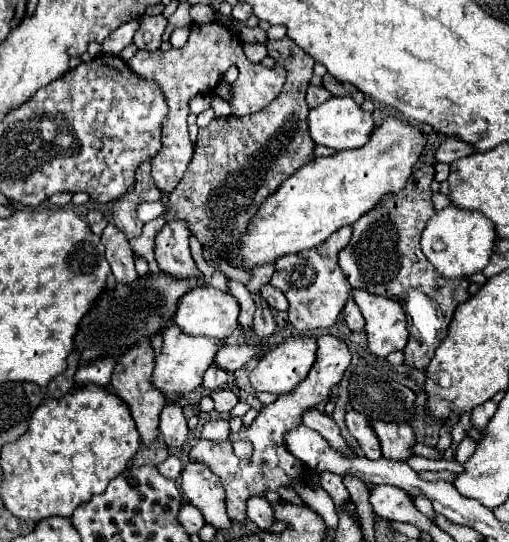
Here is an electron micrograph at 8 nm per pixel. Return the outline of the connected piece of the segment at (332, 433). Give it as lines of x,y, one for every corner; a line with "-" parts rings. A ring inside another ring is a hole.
309,408
309,410
303,412
301,420
303,420
305,426
313,428
315,432
319,432
333,448
337,448
337,450
341,450
341,452
345,452
345,454
355,454
355,452
347,446
347,442
341,438
339,428
337,428
337,424
333,422
333,418
327,416
325,412
319,412
317,408

